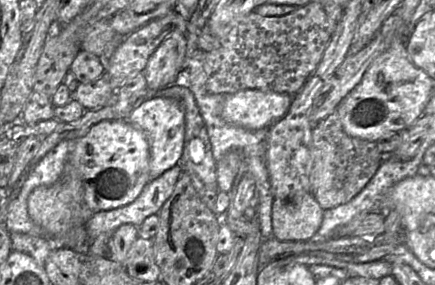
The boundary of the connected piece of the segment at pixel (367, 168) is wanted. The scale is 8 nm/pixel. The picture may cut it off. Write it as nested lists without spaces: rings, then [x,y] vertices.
[[[337,111],[314,125],[312,156],[311,193],[324,210],[354,198],[382,164],[382,153],[378,150],[376,142],[349,136],[343,129]]]

